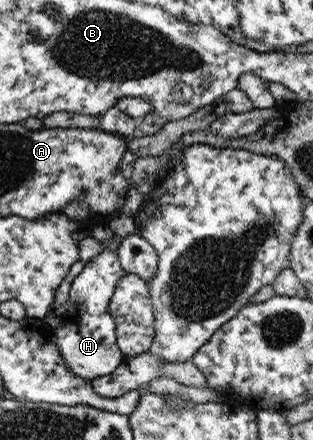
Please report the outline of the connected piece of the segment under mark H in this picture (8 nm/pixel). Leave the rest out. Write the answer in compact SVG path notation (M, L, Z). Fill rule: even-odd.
M106 250L85 262L83 271L73 280L63 324L54 330L54 342L59 347L67 369L73 375L93 380L109 375L121 365L125 355L116 342L116 324L109 312L109 301L117 282L126 274L121 267L117 250Z

